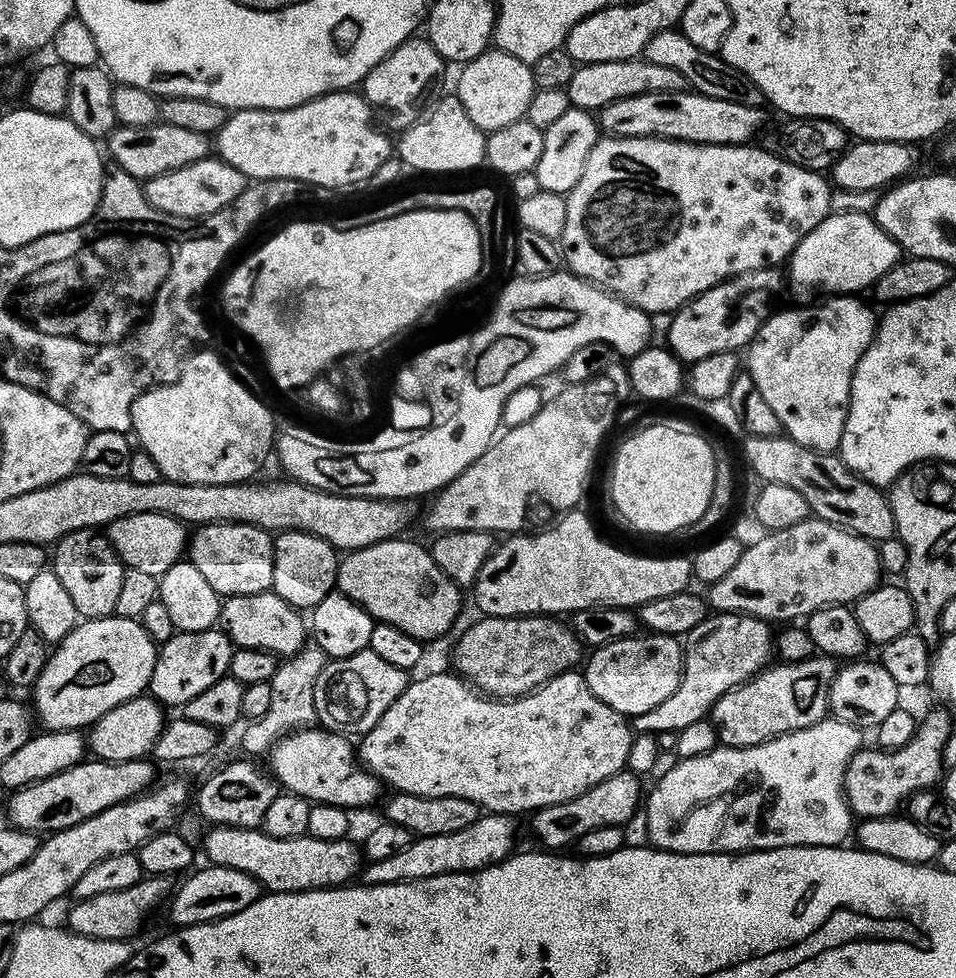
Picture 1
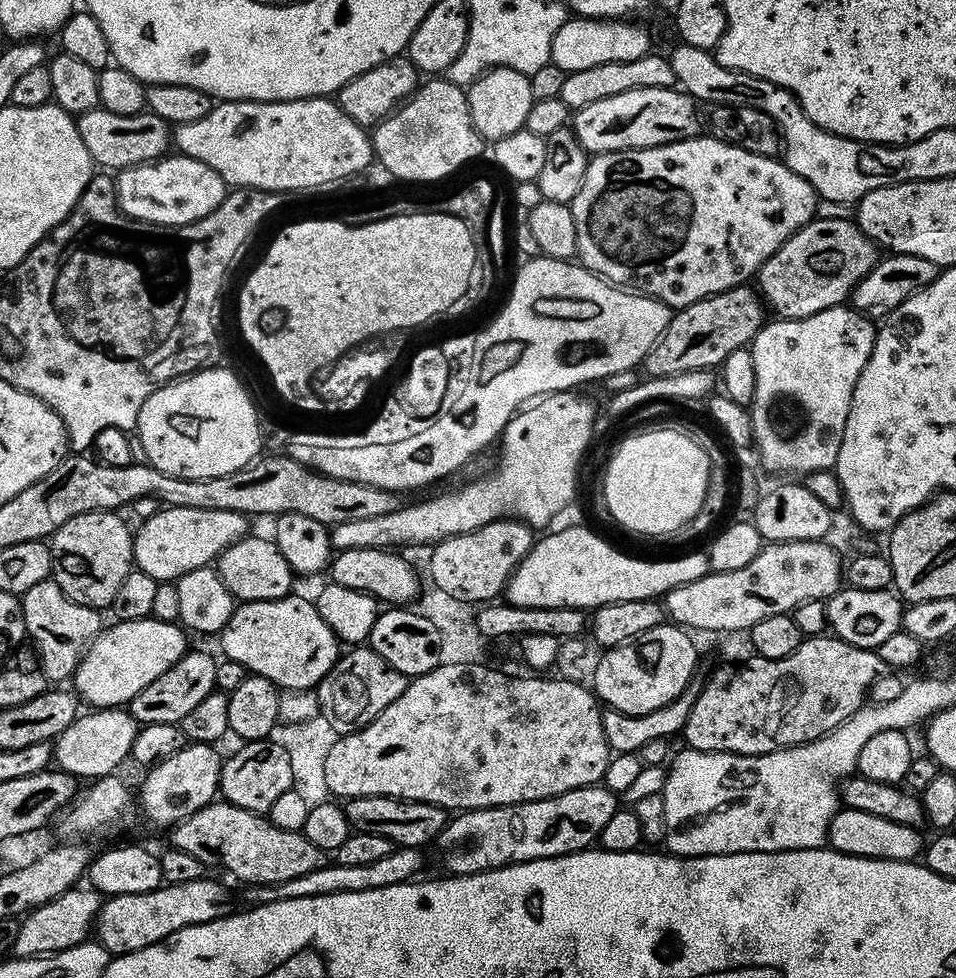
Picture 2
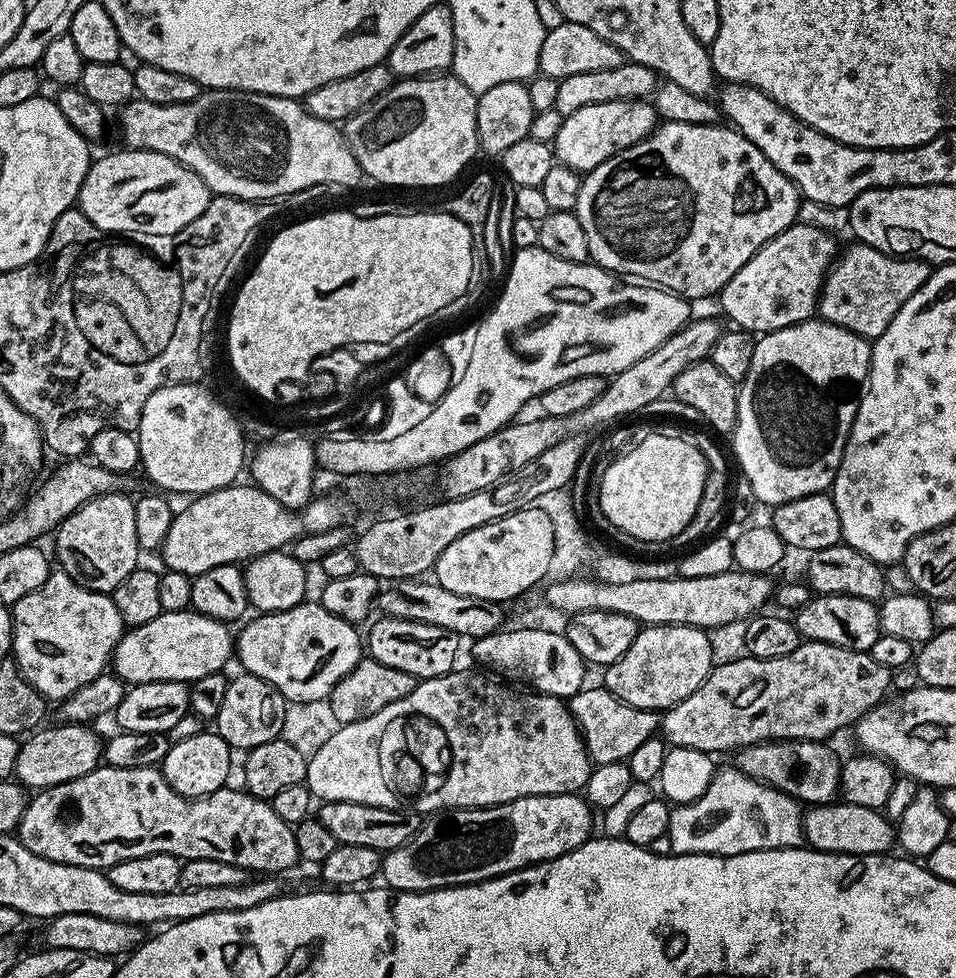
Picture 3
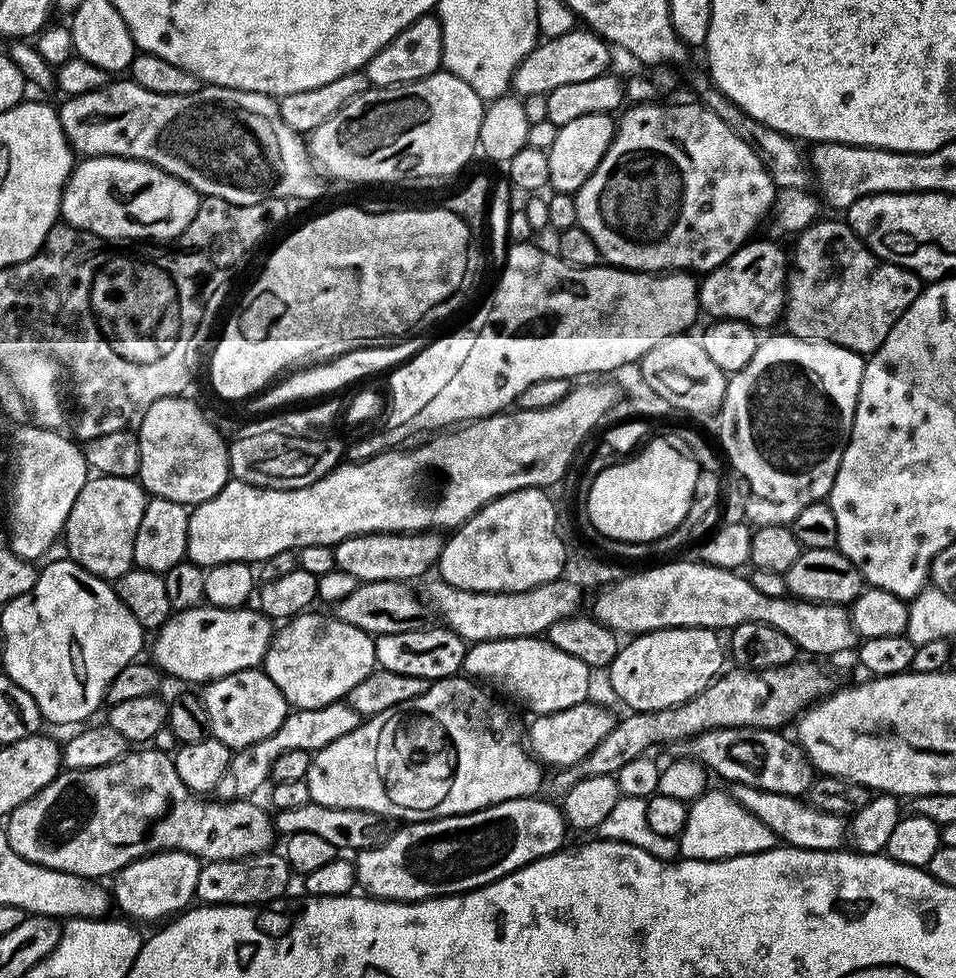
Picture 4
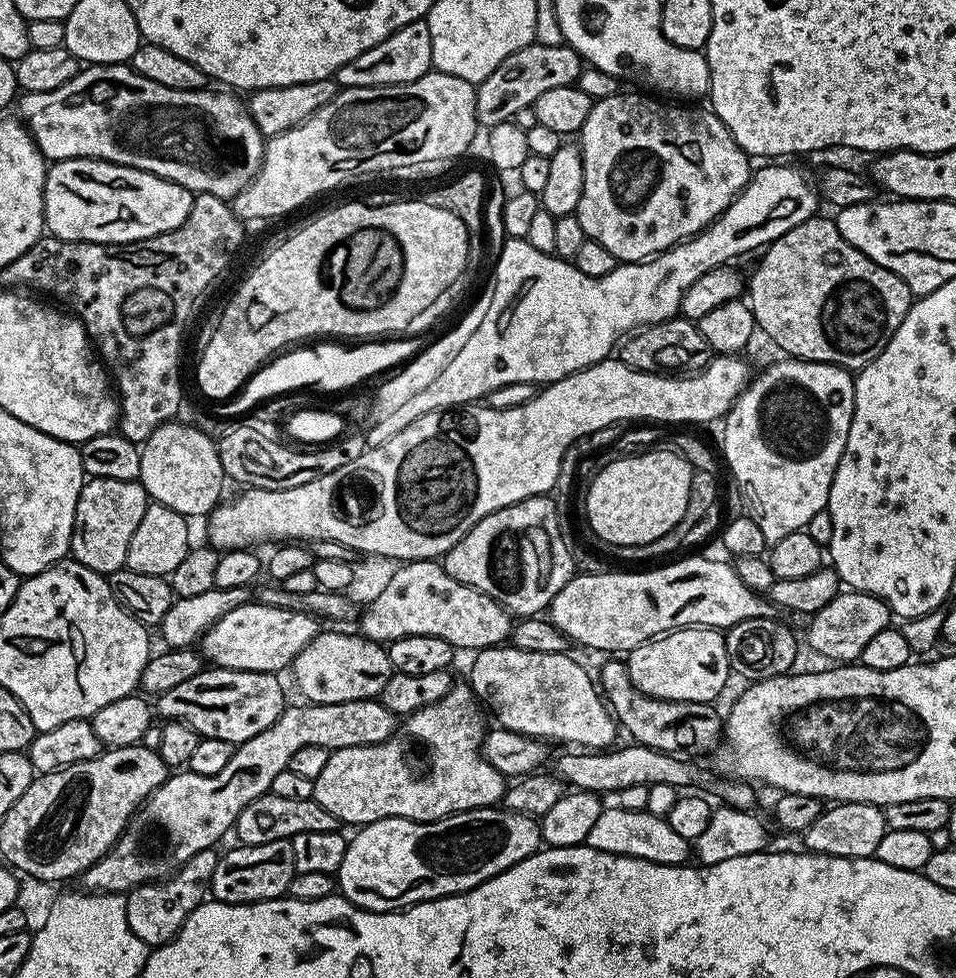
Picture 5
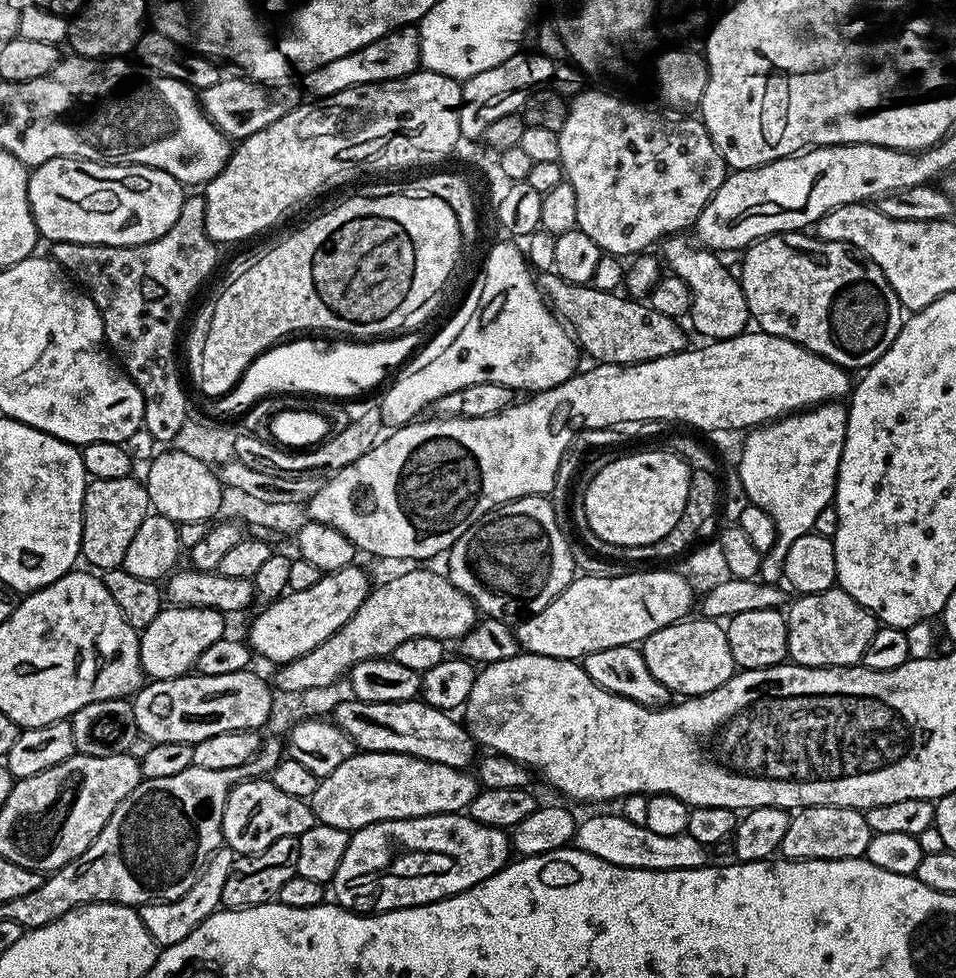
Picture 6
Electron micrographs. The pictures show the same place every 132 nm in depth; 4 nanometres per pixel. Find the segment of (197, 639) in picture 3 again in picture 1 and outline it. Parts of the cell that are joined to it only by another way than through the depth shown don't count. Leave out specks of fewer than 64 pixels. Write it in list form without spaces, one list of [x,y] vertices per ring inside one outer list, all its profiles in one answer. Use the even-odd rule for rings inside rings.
[[[118,615],[103,616],[100,620],[81,619],[76,627],[66,634],[66,638],[51,649],[42,674],[38,674],[35,684],[30,689],[31,707],[34,716],[45,729],[57,732],[74,728],[84,730],[91,726],[102,714],[114,710],[122,702],[141,695],[150,682],[154,670],[158,645],[146,634],[139,620],[122,618]]]

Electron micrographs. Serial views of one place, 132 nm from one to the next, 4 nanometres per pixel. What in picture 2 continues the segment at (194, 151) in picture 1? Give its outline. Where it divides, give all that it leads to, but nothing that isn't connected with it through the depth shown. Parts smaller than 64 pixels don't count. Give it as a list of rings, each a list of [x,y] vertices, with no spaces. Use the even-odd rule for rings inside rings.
[[[102,107],[91,108],[75,117],[75,121],[82,146],[86,146],[93,165],[104,170],[151,164],[169,155],[174,144],[174,132],[170,125],[158,118],[158,114],[147,110],[138,114],[110,114],[110,110]]]

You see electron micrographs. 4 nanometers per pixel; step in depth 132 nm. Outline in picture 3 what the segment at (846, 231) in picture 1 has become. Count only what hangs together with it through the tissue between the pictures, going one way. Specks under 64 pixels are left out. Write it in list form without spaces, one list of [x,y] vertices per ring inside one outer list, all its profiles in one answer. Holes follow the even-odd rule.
[[[803,222],[794,223],[782,230],[782,234],[763,244],[758,254],[754,254],[754,258],[750,258],[750,262],[746,262],[746,266],[742,266],[742,270],[738,270],[730,282],[726,282],[724,289],[718,293],[720,308],[736,323],[733,325],[737,329],[753,334],[782,330],[786,326],[801,324],[803,320],[811,320],[818,308],[824,278],[837,255],[836,240],[826,229]]]

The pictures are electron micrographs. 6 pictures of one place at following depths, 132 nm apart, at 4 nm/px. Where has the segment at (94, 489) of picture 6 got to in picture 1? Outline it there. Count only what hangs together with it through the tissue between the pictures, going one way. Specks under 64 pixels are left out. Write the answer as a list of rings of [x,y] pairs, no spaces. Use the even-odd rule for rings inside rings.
[[[83,528],[56,541],[54,551],[50,556],[50,570],[58,574],[58,582],[62,582],[66,594],[70,594],[77,617],[100,620],[103,616],[113,615],[118,606],[125,566],[120,555],[112,549],[107,535],[100,530]]]

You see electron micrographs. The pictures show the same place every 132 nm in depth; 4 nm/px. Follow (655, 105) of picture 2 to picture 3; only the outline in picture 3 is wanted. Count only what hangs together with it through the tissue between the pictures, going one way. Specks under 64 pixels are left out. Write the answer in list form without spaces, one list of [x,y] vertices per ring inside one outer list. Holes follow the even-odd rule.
[[[647,99],[598,102],[574,110],[564,117],[562,130],[558,130],[554,141],[556,159],[563,167],[573,168],[578,174],[593,172],[602,162],[614,154],[642,142],[656,131],[658,117],[656,109]]]

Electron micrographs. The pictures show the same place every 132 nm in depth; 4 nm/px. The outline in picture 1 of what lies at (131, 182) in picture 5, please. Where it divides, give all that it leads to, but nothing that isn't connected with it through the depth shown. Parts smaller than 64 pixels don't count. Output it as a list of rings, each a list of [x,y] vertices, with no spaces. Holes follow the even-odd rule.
[[[209,158],[199,160],[190,166],[182,166],[182,170],[170,170],[166,174],[158,174],[154,178],[143,181],[144,197],[158,210],[175,216],[185,216],[191,220],[199,220],[201,216],[209,216],[222,206],[230,206],[238,194],[242,194],[246,177],[225,160]]]

